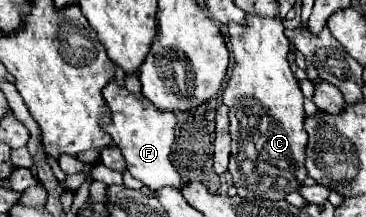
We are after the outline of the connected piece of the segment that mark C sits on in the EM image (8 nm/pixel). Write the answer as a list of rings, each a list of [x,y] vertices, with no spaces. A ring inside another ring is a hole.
[[[246,16],[246,24],[230,24],[228,34],[236,64],[222,90],[222,102],[230,108],[230,174],[234,186],[248,200],[284,200],[290,192],[302,188],[308,176],[304,166],[308,144],[308,132],[304,130],[304,94],[286,60],[290,40],[278,16],[274,20]],[[240,150],[256,150],[256,154],[240,162]]]

